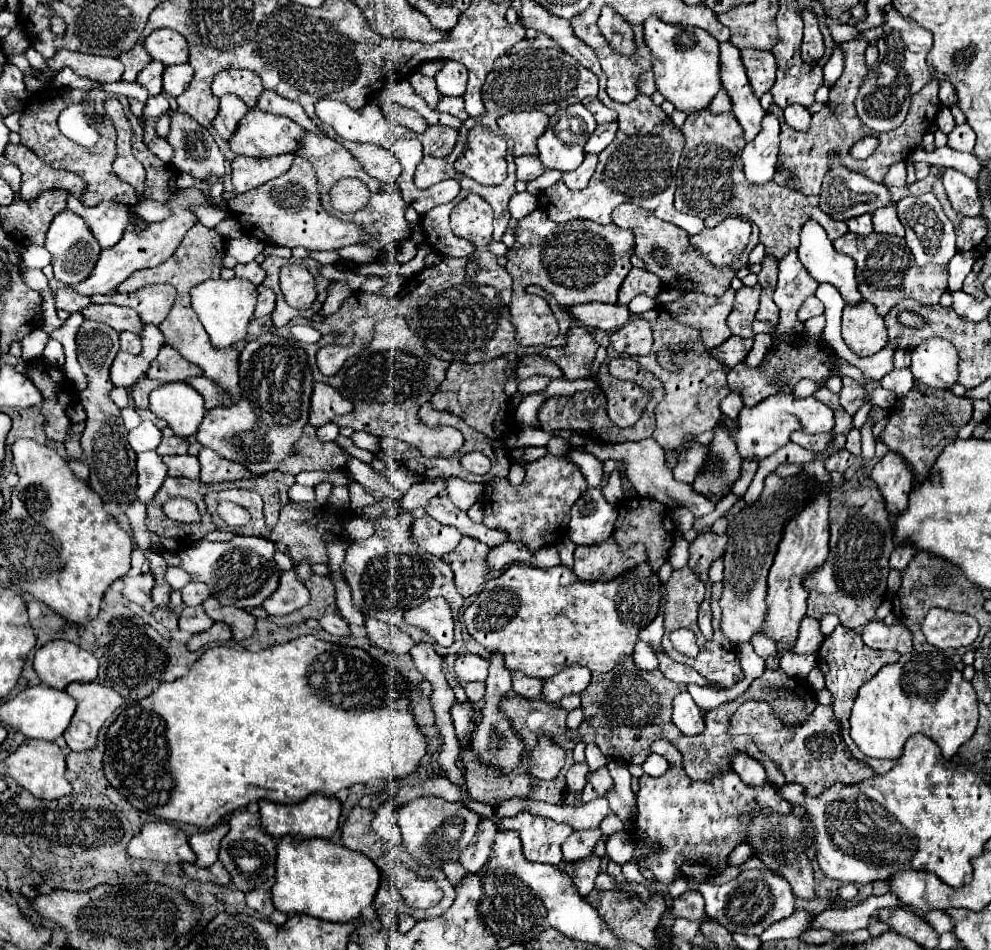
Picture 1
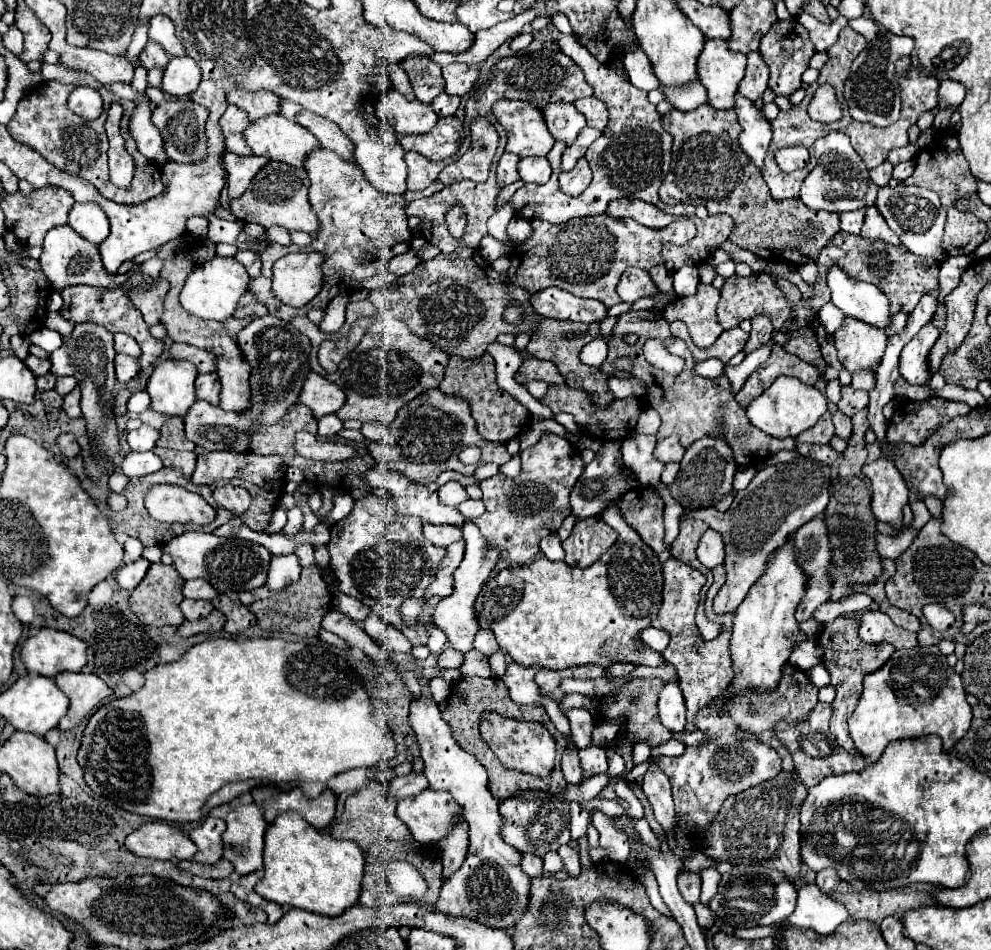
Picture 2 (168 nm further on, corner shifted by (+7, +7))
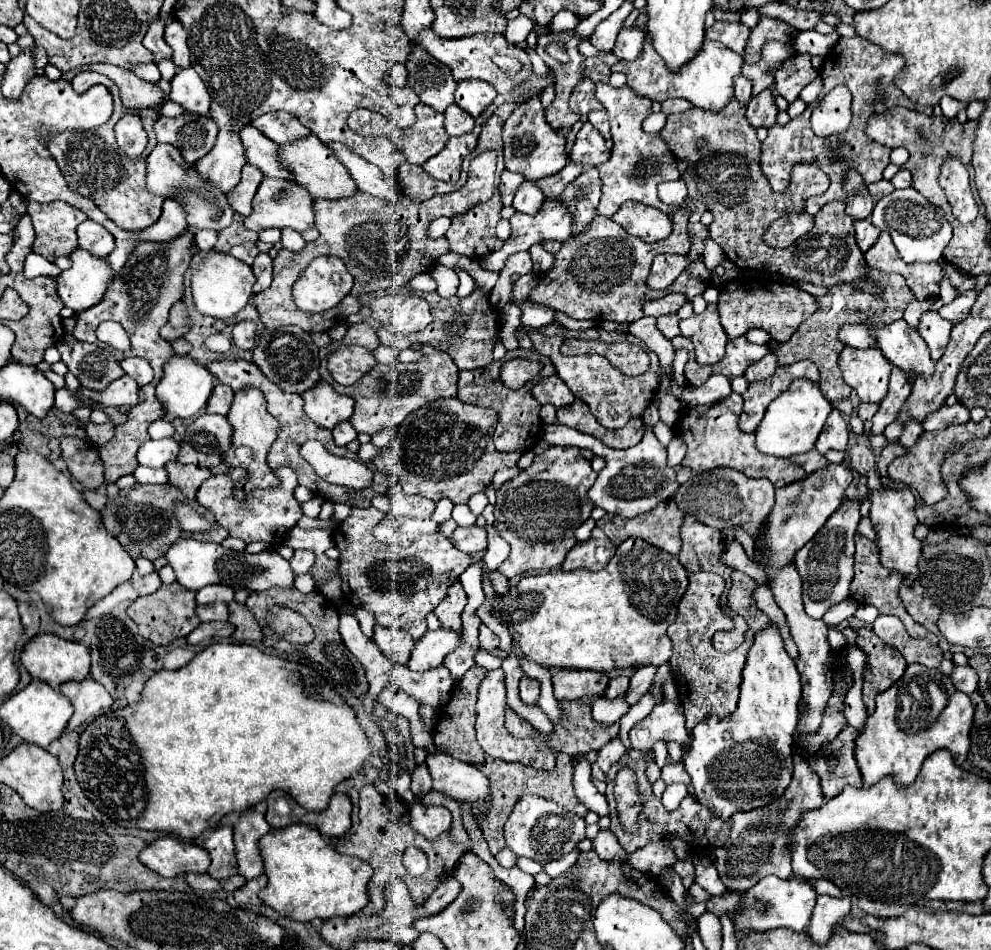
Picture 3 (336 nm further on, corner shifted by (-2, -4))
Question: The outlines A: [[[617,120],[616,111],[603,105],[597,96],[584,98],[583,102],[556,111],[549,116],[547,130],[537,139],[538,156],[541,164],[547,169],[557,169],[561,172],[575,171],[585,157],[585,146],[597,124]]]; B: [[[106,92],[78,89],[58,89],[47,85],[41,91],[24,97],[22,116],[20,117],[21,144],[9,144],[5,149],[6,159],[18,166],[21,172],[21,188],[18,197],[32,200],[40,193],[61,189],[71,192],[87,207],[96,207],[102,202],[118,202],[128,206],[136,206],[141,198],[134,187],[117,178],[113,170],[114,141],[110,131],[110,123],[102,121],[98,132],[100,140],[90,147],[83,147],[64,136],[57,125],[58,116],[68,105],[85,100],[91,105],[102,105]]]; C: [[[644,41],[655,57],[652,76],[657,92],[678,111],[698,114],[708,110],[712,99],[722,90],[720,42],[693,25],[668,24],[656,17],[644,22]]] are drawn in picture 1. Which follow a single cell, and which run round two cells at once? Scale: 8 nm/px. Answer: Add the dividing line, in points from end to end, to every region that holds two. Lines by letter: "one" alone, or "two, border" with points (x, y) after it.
A: two, border (582, 102), (581, 104), (594, 117), (597, 123)
B: two, border (21, 144), (54, 168), (74, 172), (85, 183), (80, 199)
C: one

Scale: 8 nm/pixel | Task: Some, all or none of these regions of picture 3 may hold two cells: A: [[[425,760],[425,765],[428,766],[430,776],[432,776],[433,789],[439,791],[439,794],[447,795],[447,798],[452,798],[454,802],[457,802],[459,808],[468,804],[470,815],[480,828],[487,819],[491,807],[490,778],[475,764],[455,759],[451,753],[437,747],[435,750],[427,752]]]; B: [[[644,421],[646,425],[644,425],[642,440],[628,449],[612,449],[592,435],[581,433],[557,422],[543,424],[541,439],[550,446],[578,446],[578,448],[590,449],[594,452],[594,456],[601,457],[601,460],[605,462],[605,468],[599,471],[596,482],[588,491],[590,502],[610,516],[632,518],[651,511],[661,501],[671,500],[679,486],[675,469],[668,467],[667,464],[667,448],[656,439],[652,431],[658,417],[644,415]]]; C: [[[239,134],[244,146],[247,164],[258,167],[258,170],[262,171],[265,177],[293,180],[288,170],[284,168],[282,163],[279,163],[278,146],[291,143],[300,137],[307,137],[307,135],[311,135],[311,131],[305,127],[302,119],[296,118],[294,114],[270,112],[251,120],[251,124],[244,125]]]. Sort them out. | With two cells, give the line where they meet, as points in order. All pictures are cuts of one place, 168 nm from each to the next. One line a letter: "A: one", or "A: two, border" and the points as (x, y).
A: one
B: one
C: two, border (250, 125), (253, 125), (279, 145)

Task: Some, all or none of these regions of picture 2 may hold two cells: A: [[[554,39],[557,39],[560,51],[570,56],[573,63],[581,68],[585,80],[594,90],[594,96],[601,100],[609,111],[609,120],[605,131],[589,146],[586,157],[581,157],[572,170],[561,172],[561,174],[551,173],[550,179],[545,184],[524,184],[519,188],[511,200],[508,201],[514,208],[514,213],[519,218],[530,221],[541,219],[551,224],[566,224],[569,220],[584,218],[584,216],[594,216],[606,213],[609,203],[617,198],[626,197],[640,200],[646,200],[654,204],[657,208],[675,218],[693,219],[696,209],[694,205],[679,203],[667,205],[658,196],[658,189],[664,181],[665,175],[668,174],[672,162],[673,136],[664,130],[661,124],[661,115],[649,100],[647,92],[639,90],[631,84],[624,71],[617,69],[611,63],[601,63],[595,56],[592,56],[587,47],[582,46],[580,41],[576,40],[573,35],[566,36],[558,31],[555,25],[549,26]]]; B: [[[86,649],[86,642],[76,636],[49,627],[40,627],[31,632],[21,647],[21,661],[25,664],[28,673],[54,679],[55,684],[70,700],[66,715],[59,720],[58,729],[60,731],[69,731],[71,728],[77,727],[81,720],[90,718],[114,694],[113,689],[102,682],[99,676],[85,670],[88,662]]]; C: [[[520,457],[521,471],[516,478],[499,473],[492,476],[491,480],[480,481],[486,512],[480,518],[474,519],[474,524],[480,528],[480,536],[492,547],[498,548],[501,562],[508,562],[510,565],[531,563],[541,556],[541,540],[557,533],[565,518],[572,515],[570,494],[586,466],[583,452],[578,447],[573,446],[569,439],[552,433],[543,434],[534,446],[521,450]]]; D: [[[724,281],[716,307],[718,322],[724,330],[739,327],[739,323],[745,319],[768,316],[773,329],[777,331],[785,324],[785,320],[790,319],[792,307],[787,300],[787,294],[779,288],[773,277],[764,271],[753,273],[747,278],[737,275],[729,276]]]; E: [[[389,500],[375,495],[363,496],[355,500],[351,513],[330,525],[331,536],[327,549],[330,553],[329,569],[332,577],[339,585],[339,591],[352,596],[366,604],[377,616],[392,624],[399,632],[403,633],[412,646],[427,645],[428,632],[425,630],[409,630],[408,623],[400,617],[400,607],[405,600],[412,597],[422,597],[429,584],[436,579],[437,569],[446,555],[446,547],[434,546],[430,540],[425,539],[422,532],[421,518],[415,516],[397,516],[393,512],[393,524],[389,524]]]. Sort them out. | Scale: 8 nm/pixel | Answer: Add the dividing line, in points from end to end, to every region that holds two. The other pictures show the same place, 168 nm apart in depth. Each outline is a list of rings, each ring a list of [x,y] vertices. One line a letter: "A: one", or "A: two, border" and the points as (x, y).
A: two, border (586, 157), (591, 178), (588, 186), (578, 195), (571, 196), (559, 187), (558, 174)
B: two, border (84, 670), (82, 669), (78, 672), (60, 671), (54, 678)
C: one
D: one
E: one

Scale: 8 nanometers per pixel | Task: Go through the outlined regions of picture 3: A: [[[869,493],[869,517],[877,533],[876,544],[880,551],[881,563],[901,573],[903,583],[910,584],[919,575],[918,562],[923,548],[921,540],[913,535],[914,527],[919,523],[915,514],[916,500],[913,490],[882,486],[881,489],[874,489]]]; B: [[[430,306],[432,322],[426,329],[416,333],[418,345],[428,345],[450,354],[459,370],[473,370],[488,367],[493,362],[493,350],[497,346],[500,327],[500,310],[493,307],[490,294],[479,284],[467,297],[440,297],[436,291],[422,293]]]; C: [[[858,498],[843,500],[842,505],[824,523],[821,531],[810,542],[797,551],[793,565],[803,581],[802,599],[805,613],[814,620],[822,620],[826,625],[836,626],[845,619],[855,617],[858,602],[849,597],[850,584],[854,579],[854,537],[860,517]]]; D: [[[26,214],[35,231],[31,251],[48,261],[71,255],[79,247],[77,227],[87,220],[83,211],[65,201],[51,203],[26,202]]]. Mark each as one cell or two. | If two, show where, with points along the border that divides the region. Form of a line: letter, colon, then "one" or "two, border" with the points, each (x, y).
A: one
B: one
C: two, border (848, 595), (840, 602), (834, 604), (821, 619)
D: one

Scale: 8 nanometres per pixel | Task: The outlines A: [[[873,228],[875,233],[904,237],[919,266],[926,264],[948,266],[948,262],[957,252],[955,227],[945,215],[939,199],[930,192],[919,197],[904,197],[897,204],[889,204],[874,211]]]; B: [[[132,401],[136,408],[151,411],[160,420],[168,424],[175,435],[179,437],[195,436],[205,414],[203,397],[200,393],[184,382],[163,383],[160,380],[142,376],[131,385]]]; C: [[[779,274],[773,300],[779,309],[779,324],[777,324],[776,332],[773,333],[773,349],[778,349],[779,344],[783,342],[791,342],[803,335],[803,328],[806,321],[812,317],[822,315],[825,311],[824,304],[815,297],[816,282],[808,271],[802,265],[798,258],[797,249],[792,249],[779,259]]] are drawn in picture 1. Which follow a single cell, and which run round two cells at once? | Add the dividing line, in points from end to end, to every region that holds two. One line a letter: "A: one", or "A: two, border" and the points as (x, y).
A: two, border (895, 204), (897, 216), (903, 226), (903, 236)
B: two, border (163, 384), (157, 386), (148, 395), (149, 408)
C: two, border (813, 295), (811, 294), (796, 311), (796, 317), (802, 323)

